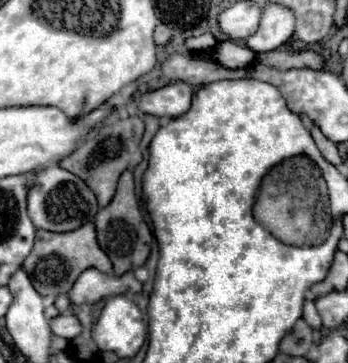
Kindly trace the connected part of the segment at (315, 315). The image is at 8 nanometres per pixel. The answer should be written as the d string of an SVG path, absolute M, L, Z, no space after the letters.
M307 300L305 306L303 306L303 320L305 320L311 328L315 328L315 330L321 328L321 316L319 316L319 312L317 312L317 308L315 308L315 304L313 304L311 300Z

